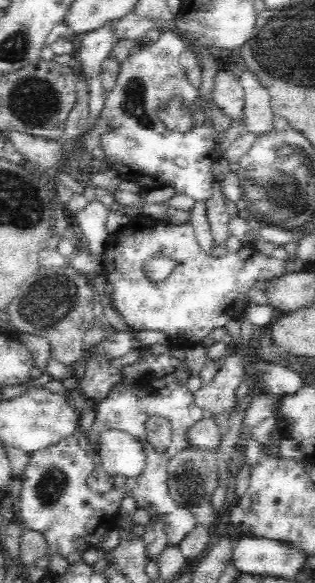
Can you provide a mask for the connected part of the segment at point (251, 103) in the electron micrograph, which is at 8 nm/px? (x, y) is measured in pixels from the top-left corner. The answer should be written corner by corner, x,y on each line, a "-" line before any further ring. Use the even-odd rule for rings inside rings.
250,71
239,78
244,91
243,126
244,132
259,136
273,127
273,112
270,97
259,80

